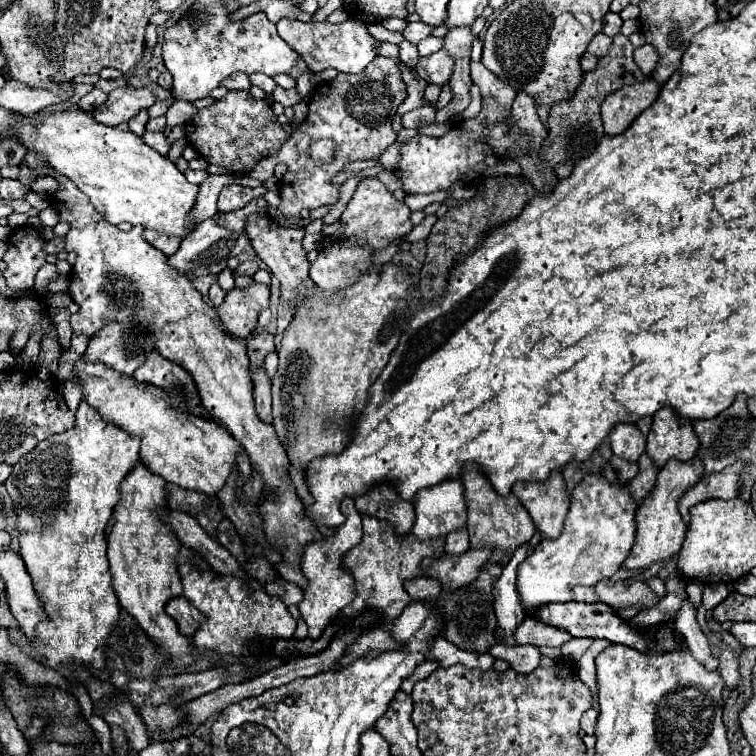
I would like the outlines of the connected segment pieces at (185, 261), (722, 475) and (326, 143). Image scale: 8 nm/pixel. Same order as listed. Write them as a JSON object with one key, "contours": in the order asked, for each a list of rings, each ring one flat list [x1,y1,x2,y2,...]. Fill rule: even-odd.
{"contours":[[[213,218,197,224,197,228,193,228,181,242,181,248,167,258,167,262,171,264,171,268,175,268,179,274,187,276,189,280,197,278,197,276,207,276,207,274,219,274,221,270,227,268,227,260,231,256,239,256,243,252,243,248,249,244,249,238,245,234,237,234,231,232,223,226,219,226]],[[725,468,725,472,717,472,713,476,705,476,701,478,695,486,691,486,681,498,679,498,679,512,681,512,681,518,685,524,689,524,689,508,693,504,699,504,699,502,705,502,705,500,711,500,713,496,717,498,737,498,737,468]],[[317,140,311,146,311,156,315,160,329,160,333,156,333,140]]]}

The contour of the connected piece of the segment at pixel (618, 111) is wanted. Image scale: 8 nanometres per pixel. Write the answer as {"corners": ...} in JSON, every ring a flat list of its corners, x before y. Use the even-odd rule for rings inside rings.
{"corners":[[647,78,643,82,619,88,617,92,609,94,601,104,605,132,611,136,621,134,645,108,655,102,659,90,661,84,657,84,657,80,653,78]]}

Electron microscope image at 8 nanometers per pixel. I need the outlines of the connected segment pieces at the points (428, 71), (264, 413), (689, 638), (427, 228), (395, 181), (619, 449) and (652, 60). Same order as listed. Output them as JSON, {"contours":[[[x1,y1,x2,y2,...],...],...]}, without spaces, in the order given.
{"contours":[[[441,48,439,52,435,52,431,56,419,58,415,70,427,82,447,84,447,80,453,74,453,64,455,64,455,58,445,48]],[[259,368,257,372,253,372,253,384,255,384,253,396,255,396,257,416,265,424,273,424,273,418,271,418,271,384,265,376,265,368]],[[683,602,683,606,679,608,679,614,677,614,677,620,675,620,675,630,683,634,693,658,697,662,703,664,705,670,717,670,717,660,713,658,711,654,711,648,709,648,709,642,705,638,705,634,701,632,697,620,695,620,695,608,687,602]],[[433,214,433,216,425,216,425,220,419,224,419,226,415,226,407,236,403,236,403,240,407,240,407,242,417,242,417,240,423,240,423,238,427,238,427,234,431,232,431,226,437,222,437,216]],[[384,169,378,174,378,178,391,192,401,189,401,183,399,182,399,179,392,171]],[[617,424,613,434,609,434,609,442,613,454,627,462,637,462,645,452,645,436,637,430,635,424]],[[645,44,645,46,639,46,633,54,635,58,635,64,641,68,641,72,645,76,651,76,653,70,657,68,657,60,659,60,659,54,657,50,651,46,651,44]]]}

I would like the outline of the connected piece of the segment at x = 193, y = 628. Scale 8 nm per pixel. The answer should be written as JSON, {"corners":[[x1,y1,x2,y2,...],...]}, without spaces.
{"corners":[[177,596,177,598,169,600,167,606,165,606,165,612,177,622,179,632,189,636,189,638,201,628,201,624,203,624,201,620,205,620,205,614,199,612,197,608,193,608,189,604,189,600,183,598,183,596]]}

